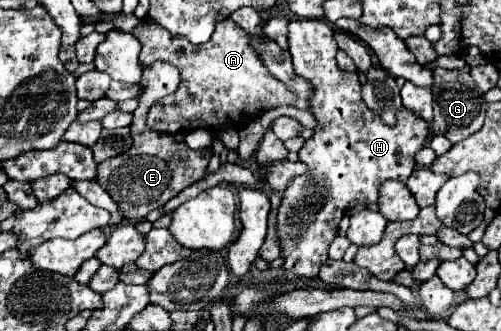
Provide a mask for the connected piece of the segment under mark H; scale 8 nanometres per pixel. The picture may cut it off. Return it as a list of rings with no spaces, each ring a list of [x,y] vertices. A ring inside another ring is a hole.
[[[295,18],[289,22],[293,68],[315,86],[309,104],[319,126],[315,128],[313,138],[299,150],[299,160],[307,164],[309,172],[297,176],[287,186],[277,214],[277,234],[283,250],[281,256],[285,258],[283,268],[305,278],[315,278],[319,274],[319,266],[327,260],[327,248],[337,236],[339,222],[343,214],[355,206],[353,202],[377,202],[379,188],[389,178],[407,182],[415,168],[415,154],[423,148],[427,138],[427,122],[411,110],[401,108],[397,126],[387,126],[365,106],[357,72],[339,70],[335,62],[339,46],[335,44],[333,34],[333,28],[323,20]]]

